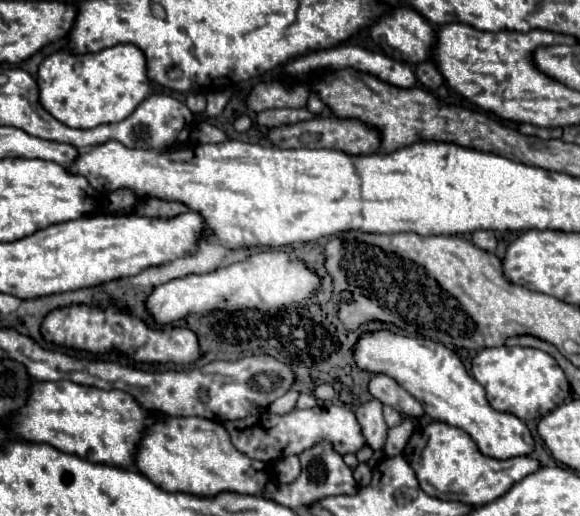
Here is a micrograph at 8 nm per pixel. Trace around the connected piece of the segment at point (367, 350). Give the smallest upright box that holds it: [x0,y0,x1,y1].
[351,330,533,458]

